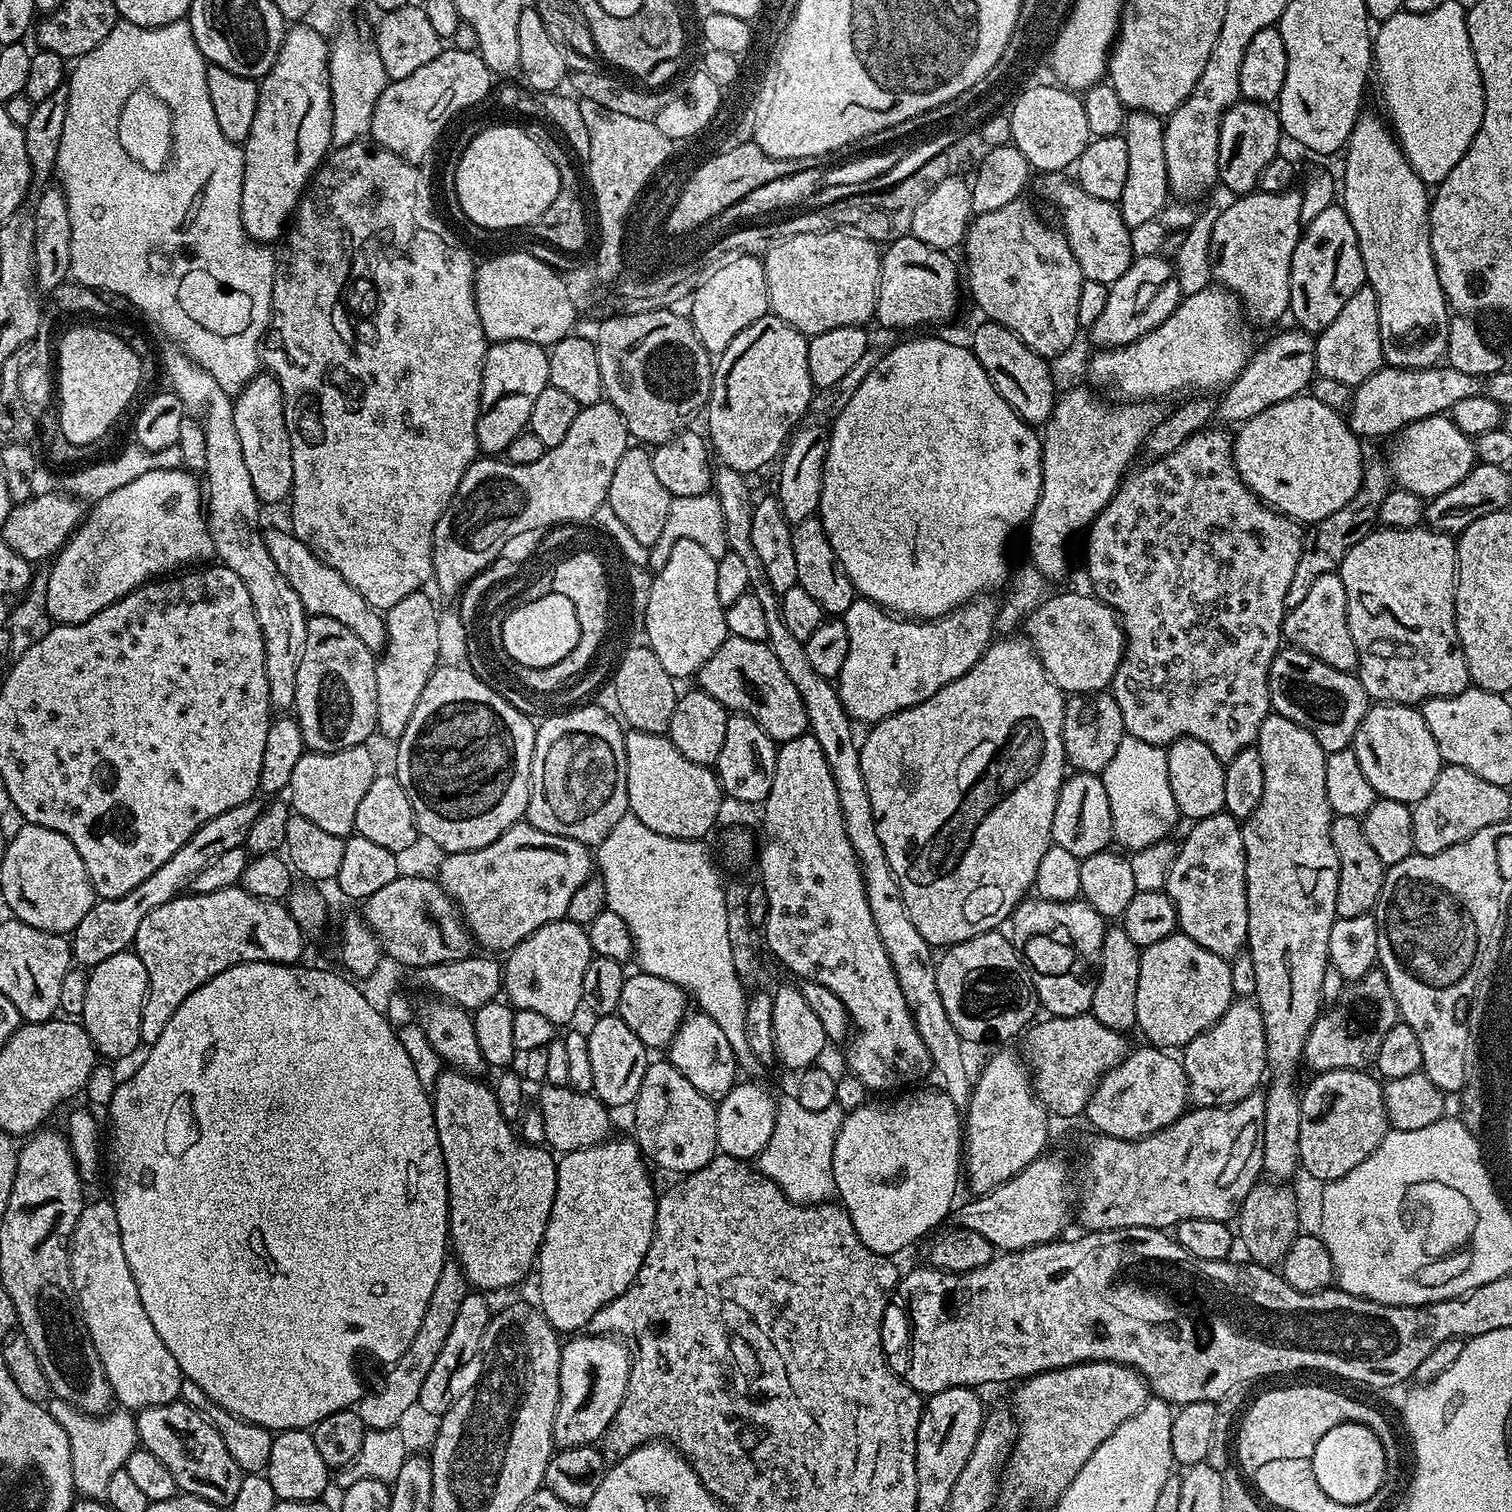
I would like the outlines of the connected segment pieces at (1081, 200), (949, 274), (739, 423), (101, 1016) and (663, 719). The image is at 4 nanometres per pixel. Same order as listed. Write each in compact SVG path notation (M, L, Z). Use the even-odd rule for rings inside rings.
M1042 172L1035 177L1036 192L1044 200L1049 200L1052 204L1057 204L1064 211L1064 224L1062 223L1062 231L1068 240L1070 250L1074 254L1074 258L1078 258L1078 266L1082 270L1085 280L1093 280L1094 282L1102 282L1103 284L1112 285L1118 278L1122 278L1122 274L1126 274L1126 270L1132 265L1134 259L1134 251L1132 252L1132 236L1133 233L1128 228L1119 207L1111 200L1103 200L1102 198L1090 198L1086 194L1086 190L1082 190L1080 185L1067 180L1064 172Z
M911 234L897 236L893 244L883 249L880 258L880 285L876 291L875 323L884 328L916 328L919 324L932 324L935 320L944 320L960 304L960 288L962 292L962 276L956 273L956 264L943 248L926 246Z
M769 314L746 326L746 330L742 330L742 334L738 334L738 338L734 338L734 342L730 342L730 346L719 353L712 370L712 389L706 405L706 436L711 451L717 457L720 455L727 467L745 474L766 467L772 459L775 461L783 453L794 429L805 419L804 415L809 415L814 389L810 366L806 366L808 341L809 337L801 334L794 326Z
M135 951L119 952L106 962L98 962L88 972L86 1006L82 1023L90 1034L92 1045L105 1061L117 1062L132 1056L141 1047L140 1027L142 1006L148 993L146 966L136 957Z
M641 646L641 648L626 649L624 657L615 665L610 688L611 684L616 691L616 704L620 707L619 719L631 731L650 734L667 733L678 699L677 681L670 674L666 674L662 662L658 662L658 654L654 654L652 648Z

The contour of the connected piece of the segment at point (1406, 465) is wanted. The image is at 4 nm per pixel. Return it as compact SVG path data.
M1448 414L1422 418L1400 429L1392 442L1386 459L1391 479L1421 498L1431 498L1450 490L1450 486L1458 486L1458 482L1470 475L1478 463L1473 437L1462 434Z

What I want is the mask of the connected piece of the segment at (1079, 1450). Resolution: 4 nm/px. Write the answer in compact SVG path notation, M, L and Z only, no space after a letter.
M1093 1360L1086 1364L1072 1364L1068 1368L1059 1368L1049 1372L1040 1372L1029 1376L1019 1385L1011 1407L1014 1409L1016 1440L1011 1455L1003 1468L1002 1488L1009 1492L1020 1504L1037 1500L1040 1504L1055 1505L1062 1494L1078 1478L1078 1470L1090 1462L1090 1454L1122 1426L1134 1414L1138 1414L1148 1405L1150 1384L1141 1372L1127 1368L1125 1364L1115 1364L1113 1360Z

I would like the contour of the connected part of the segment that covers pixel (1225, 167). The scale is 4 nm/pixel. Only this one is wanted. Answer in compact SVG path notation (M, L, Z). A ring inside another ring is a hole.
M1241 99L1225 112L1218 134L1218 180L1232 194L1257 191L1262 170L1281 151L1282 129L1275 107L1260 104L1257 100Z

